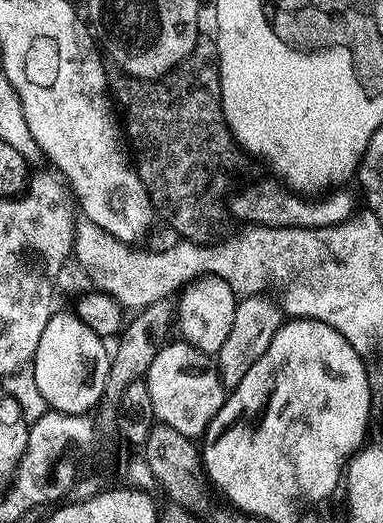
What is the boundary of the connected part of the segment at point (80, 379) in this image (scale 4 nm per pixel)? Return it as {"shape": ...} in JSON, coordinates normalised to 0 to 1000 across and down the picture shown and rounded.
{"shape":[[[141,602],[123,625],[112,625],[81,707],[86,728],[131,784],[222,793],[235,788],[230,782],[266,772],[290,667],[248,633],[219,625],[191,629],[193,616],[183,614],[157,614],[157,604]]]}

